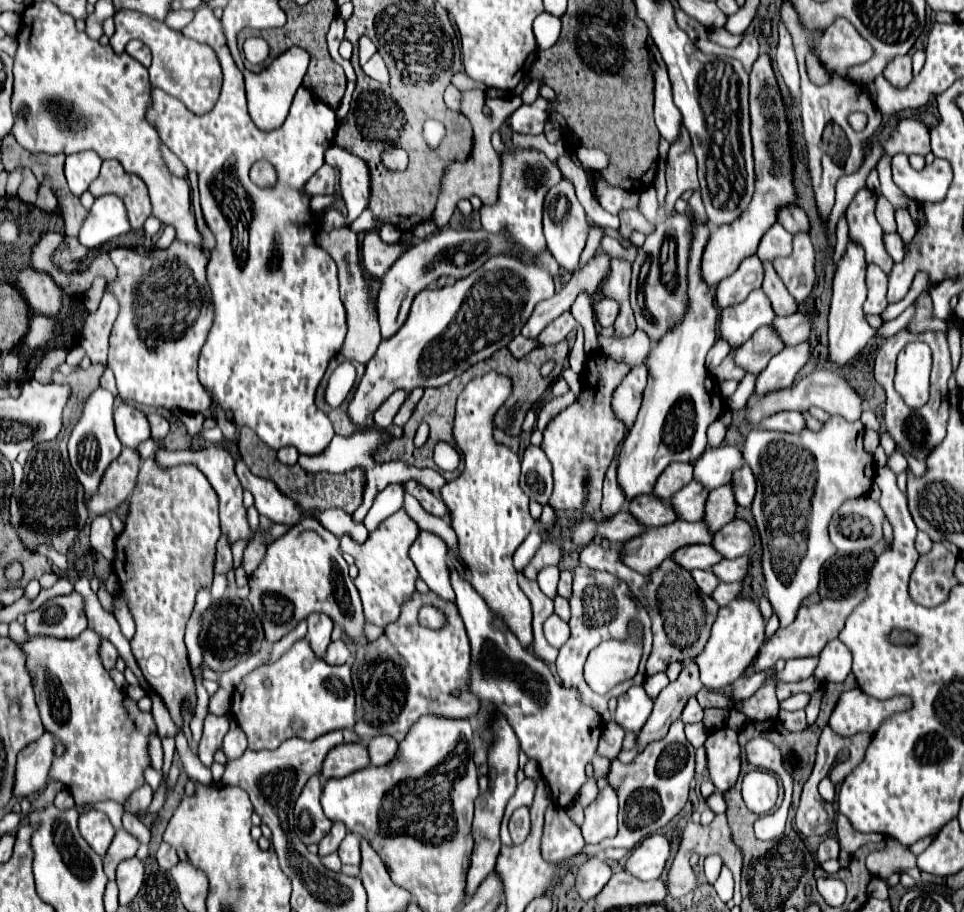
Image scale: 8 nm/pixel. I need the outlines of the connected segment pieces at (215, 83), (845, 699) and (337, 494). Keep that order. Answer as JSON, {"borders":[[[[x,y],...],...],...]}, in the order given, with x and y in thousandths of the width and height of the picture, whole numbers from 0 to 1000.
{"borders":[[[[124,12],[118,16],[120,36],[114,41],[114,52],[120,58],[127,58],[135,43],[145,43],[158,56],[158,71],[156,71],[156,91],[166,95],[170,102],[187,109],[199,124],[212,126],[220,122],[230,95],[230,73],[224,65],[220,52],[207,49],[201,43],[193,43],[189,34],[176,32],[174,27],[154,21],[141,12]]],[[[890,753],[871,762],[869,771],[861,786],[861,797],[869,806],[884,808],[888,804],[902,804],[906,806],[918,788],[942,780],[946,766],[942,764],[925,764],[921,769],[911,769]]],[[[249,468],[247,479],[247,492],[251,499],[251,505],[257,510],[257,514],[272,525],[280,525],[288,532],[293,541],[303,545],[307,552],[311,552],[313,558],[342,558],[353,556],[361,563],[367,563],[376,554],[376,541],[380,534],[380,516],[373,516],[371,512],[365,516],[359,516],[355,521],[342,521],[338,516],[332,519],[320,519],[309,508],[307,510],[295,510],[288,505],[286,495],[282,495],[276,486],[270,486],[268,477],[259,468]]]]}

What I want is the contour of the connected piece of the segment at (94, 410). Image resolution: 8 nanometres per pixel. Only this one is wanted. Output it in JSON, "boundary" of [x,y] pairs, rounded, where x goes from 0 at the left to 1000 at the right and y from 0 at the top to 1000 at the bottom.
{"boundary":[[[102,424],[91,435],[91,440],[87,444],[87,453],[73,477],[71,495],[73,495],[73,510],[79,516],[81,527],[87,534],[89,547],[93,547],[104,534],[104,525],[106,525],[108,516],[112,514],[116,503],[122,503],[122,499],[127,495],[127,486],[124,486],[120,470],[118,470],[118,435],[114,429]]]}

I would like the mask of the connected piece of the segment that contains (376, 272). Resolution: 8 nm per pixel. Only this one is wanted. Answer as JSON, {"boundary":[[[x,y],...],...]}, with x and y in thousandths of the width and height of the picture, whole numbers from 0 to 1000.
{"boundary":[[[384,253],[376,264],[376,293],[384,304],[396,306],[402,293],[407,293],[407,288],[417,280],[417,275],[417,266],[398,266],[390,253]]]}

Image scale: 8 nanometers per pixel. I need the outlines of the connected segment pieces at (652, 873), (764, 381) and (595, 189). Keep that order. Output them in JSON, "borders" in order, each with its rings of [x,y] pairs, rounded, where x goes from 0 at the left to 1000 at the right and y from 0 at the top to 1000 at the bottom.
{"borders":[[[[687,913],[670,918],[660,931],[654,933],[647,953],[666,966],[683,964],[691,951],[691,944],[697,940],[695,920]]],[[[838,374],[826,378],[826,380],[815,380],[807,389],[803,389],[797,398],[797,402],[786,411],[784,418],[784,429],[786,433],[793,433],[797,429],[822,424],[824,413],[830,409],[830,405],[838,398],[840,394],[840,380]]],[[[608,188],[610,198],[612,198],[612,207],[614,214],[618,216],[618,220],[635,236],[641,236],[645,229],[658,229],[662,227],[662,212],[643,207],[643,205],[635,205],[631,203],[618,188]]]]}

